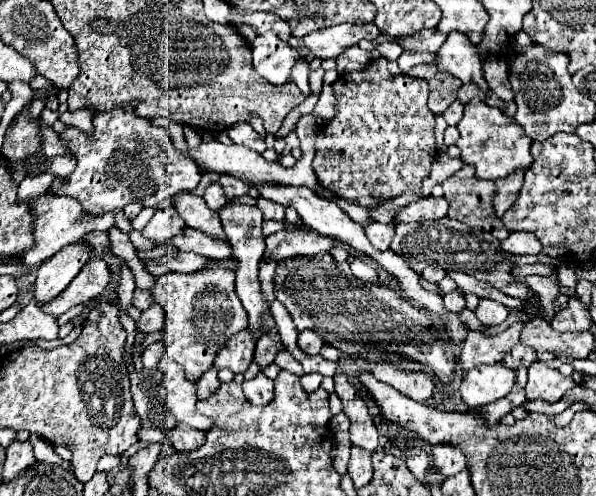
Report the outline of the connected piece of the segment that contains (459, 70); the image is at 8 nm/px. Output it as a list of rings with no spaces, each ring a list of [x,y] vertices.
[[[459,31],[449,33],[443,47],[437,51],[435,65],[449,71],[453,77],[461,79],[463,83],[477,83],[483,93],[489,93],[487,81],[483,79],[483,67],[477,47]]]

